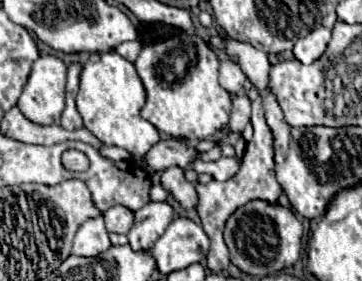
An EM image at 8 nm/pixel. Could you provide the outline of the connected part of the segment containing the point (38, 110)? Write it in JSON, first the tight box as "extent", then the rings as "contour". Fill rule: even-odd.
{"extent":[17,55,67,127],"contour":[[[53,55],[39,57],[17,101],[21,113],[43,127],[59,125],[65,109],[65,77],[67,65],[61,59]]]}

